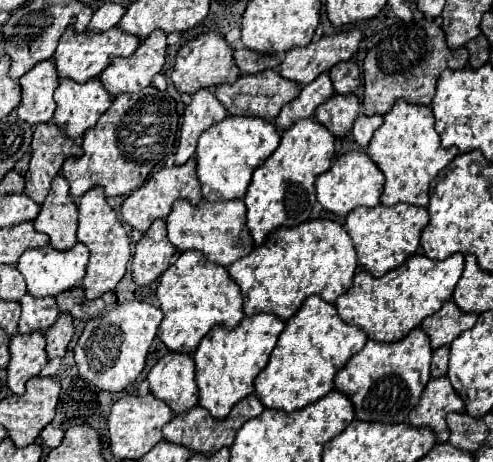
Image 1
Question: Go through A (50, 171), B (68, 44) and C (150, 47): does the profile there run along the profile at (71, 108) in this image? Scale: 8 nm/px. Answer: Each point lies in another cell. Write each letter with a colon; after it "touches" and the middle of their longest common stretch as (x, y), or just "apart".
A: touches (63, 133)
B: touches (78, 82)
C: touches (104, 88)

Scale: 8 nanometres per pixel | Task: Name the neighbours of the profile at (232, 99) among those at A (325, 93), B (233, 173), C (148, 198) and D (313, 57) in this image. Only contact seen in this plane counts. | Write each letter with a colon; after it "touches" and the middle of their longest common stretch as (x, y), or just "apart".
A: touches (289, 102)
B: touches (249, 116)
C: apart
D: touches (289, 79)

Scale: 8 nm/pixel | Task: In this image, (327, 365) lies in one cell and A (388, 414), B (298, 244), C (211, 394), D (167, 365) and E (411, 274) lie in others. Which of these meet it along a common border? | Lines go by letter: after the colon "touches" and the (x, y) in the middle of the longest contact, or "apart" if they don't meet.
A: touches (347, 363)
B: touches (306, 298)
C: touches (269, 357)
D: apart
E: touches (349, 323)

